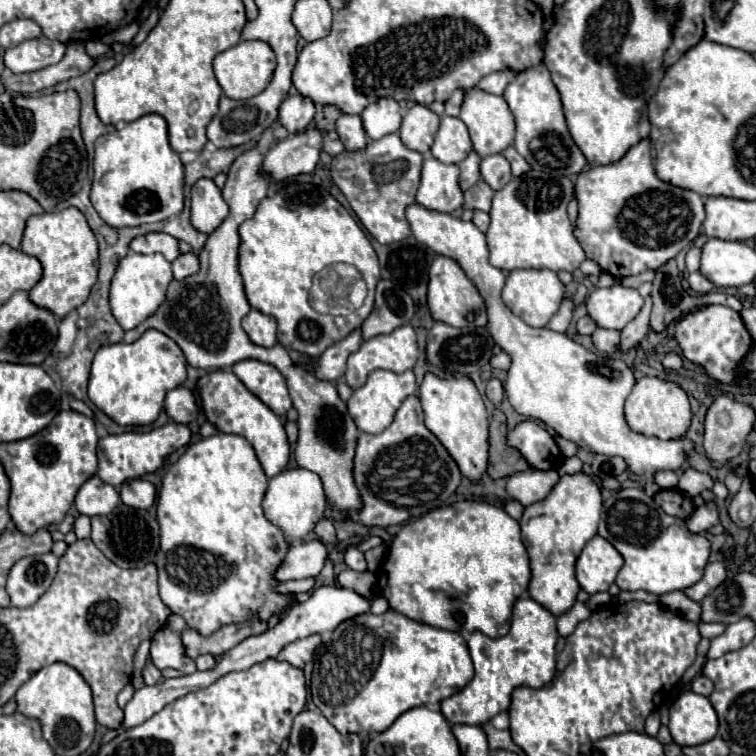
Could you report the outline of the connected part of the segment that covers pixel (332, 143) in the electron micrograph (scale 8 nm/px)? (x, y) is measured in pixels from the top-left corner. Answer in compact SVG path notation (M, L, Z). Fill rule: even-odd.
M331 130L331 132L325 134L323 150L325 150L327 154L331 154L331 156L337 156L337 154L343 152L343 144L341 144L341 140L339 140L339 136L337 136L335 130Z

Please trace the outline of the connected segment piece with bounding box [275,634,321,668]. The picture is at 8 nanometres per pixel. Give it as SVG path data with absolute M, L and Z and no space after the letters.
M313 634L313 636L307 636L303 640L295 640L291 644L287 644L277 656L275 660L287 660L289 664L297 666L297 668L305 668L307 662L311 662L313 658L313 652L315 648L321 644L321 636L319 634Z

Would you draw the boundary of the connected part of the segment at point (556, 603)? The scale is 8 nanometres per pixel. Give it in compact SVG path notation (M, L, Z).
M585 472L561 476L559 484L545 500L527 506L523 512L519 524L531 558L529 596L547 608L553 616L565 614L577 600L581 586L575 578L575 560L581 554L583 546L597 534L599 514L601 490Z

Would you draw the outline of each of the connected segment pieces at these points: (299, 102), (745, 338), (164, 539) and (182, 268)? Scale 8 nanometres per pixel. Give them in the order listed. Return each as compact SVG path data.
M301 94L289 96L279 106L279 122L289 132L301 132L301 130L305 130L313 122L313 114L315 114L313 100L305 98Z
M703 306L687 314L675 328L675 340L679 342L681 352L687 360L701 364L711 378L723 384L735 382L735 376L739 374L737 364L747 356L753 344L753 338L747 332L739 312L729 306Z
M223 432L189 444L163 476L157 502L157 520L161 526L161 552L155 562L159 570L159 594L171 612L183 616L189 628L195 628L205 636L223 624L247 620L255 608L263 608L267 620L275 612L281 612L283 616L289 612L291 596L277 594L273 590L277 580L271 576L271 572L279 568L279 560L283 560L283 552L287 552L289 544L283 540L279 528L263 516L261 502L265 490L267 476L253 446L243 436Z
M181 254L179 260L173 262L173 276L175 280L183 280L199 272L199 258L195 254Z

